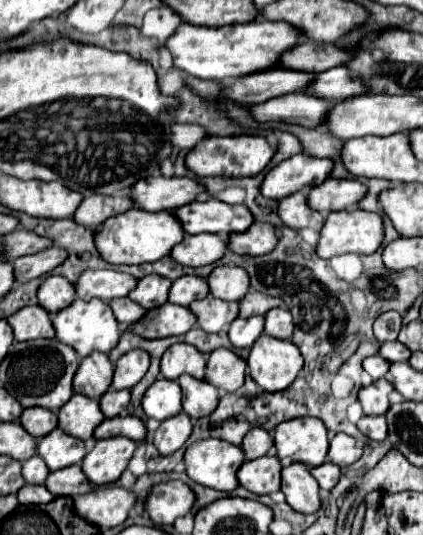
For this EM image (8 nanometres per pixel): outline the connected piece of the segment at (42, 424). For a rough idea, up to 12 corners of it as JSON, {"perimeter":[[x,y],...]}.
{"perimeter":[[25,409],[19,421],[35,439],[59,425],[53,411]]}

